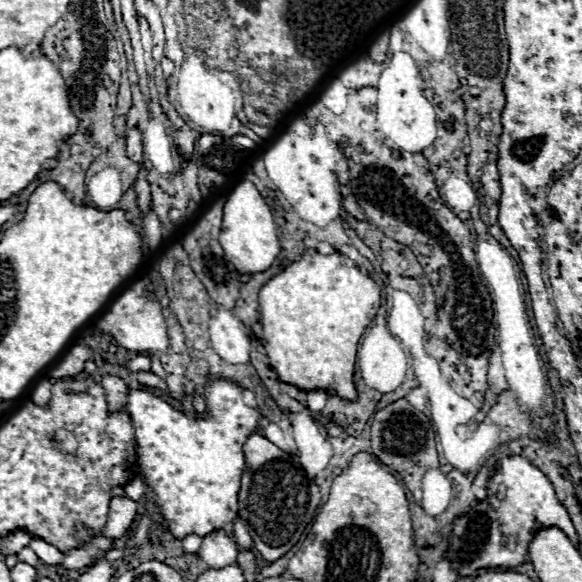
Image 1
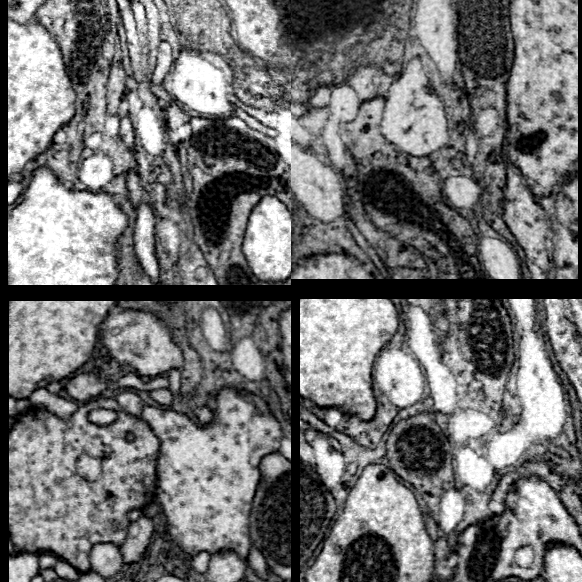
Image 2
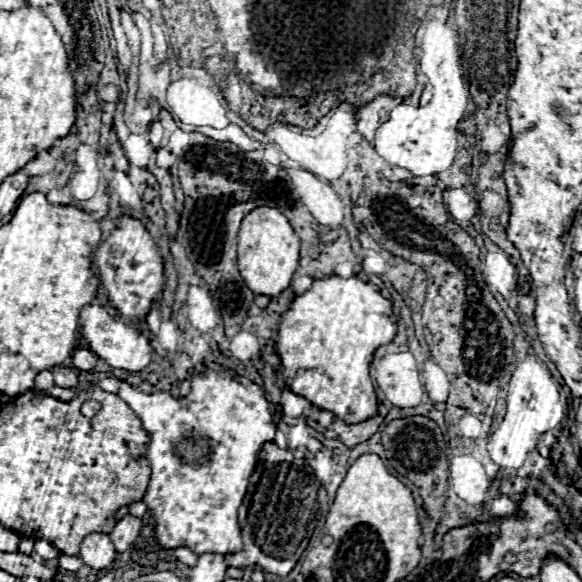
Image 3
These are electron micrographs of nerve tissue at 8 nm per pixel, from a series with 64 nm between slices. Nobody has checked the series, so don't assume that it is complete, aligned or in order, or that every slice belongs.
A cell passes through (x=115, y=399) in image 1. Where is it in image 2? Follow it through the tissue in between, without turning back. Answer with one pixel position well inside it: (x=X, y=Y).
(x=131, y=403)

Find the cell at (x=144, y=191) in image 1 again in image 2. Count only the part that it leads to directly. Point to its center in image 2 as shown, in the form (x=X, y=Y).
(x=136, y=190)

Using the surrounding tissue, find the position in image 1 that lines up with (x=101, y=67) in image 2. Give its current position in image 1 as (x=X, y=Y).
(x=107, y=87)

